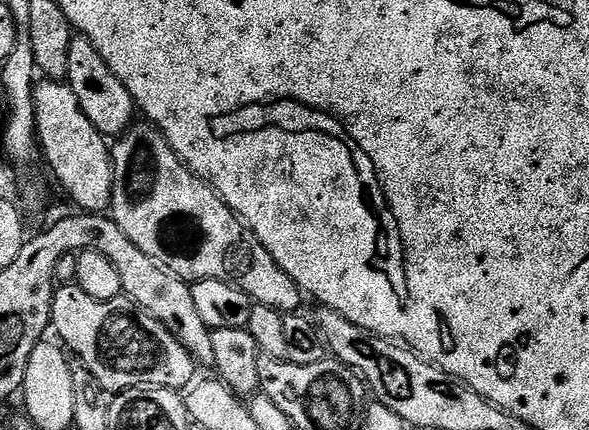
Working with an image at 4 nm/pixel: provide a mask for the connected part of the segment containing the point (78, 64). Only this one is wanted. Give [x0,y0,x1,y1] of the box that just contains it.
[66,35,136,138]

